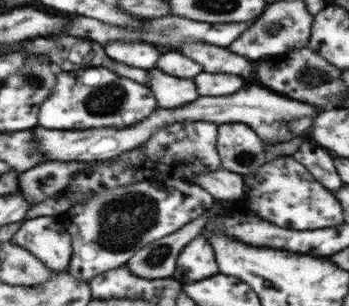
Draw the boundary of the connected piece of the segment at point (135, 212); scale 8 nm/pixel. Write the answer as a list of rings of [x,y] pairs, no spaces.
[[[168,177],[165,180],[147,180],[109,189],[106,193],[97,194],[91,201],[83,201],[82,205],[77,203],[63,214],[66,230],[72,238],[72,257],[68,270],[75,279],[91,284],[98,274],[125,265],[143,246],[167,237],[182,229],[188,222],[196,220],[198,216],[207,212],[215,201],[216,198],[199,185]]]

